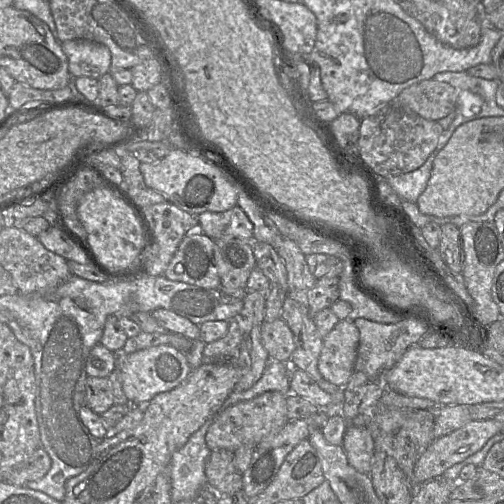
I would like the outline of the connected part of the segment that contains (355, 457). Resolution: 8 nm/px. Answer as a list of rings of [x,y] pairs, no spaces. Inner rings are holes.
[[[350,423],[345,431],[342,447],[350,465],[369,475],[374,454],[374,440],[369,429]]]

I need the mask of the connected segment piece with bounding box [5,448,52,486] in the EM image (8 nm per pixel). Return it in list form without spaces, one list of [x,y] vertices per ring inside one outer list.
[[[39,448],[24,462],[12,467],[7,472],[5,482],[24,486],[29,481],[43,478],[50,470],[51,465],[52,461],[49,454],[43,448]]]

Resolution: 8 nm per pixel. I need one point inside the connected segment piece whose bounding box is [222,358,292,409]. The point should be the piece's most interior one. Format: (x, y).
(277, 375)

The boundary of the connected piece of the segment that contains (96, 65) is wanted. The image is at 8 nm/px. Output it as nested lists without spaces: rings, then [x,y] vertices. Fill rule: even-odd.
[[[86,39],[60,43],[68,58],[68,71],[72,77],[99,79],[110,71],[111,52],[106,45]]]

